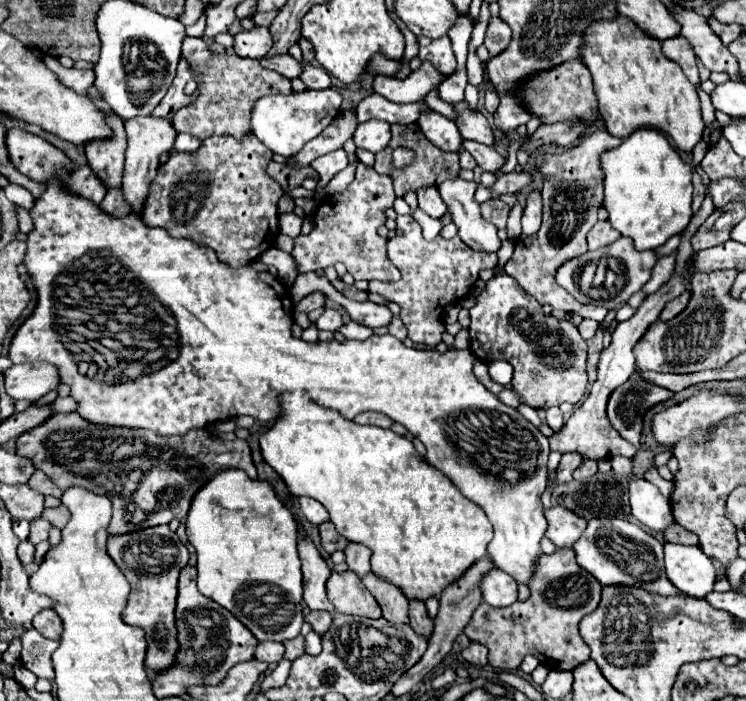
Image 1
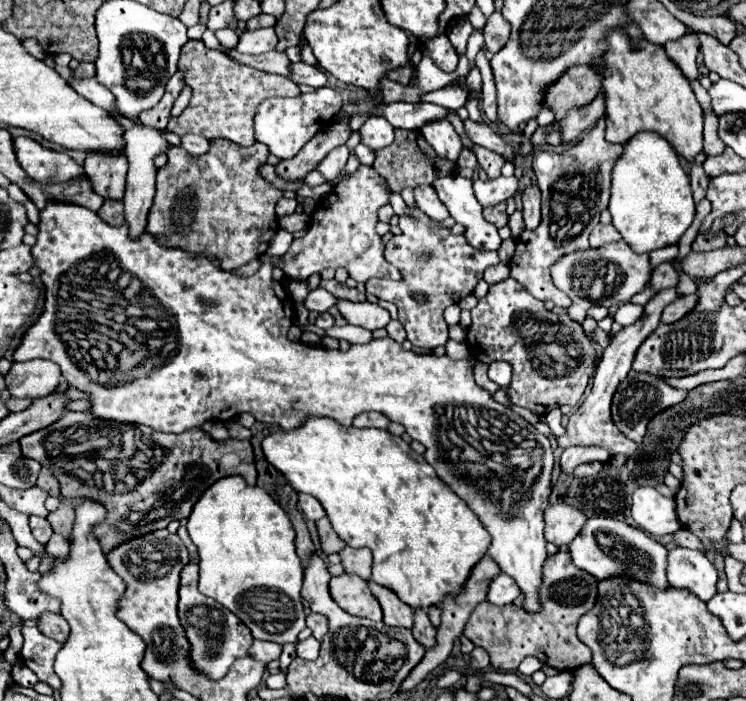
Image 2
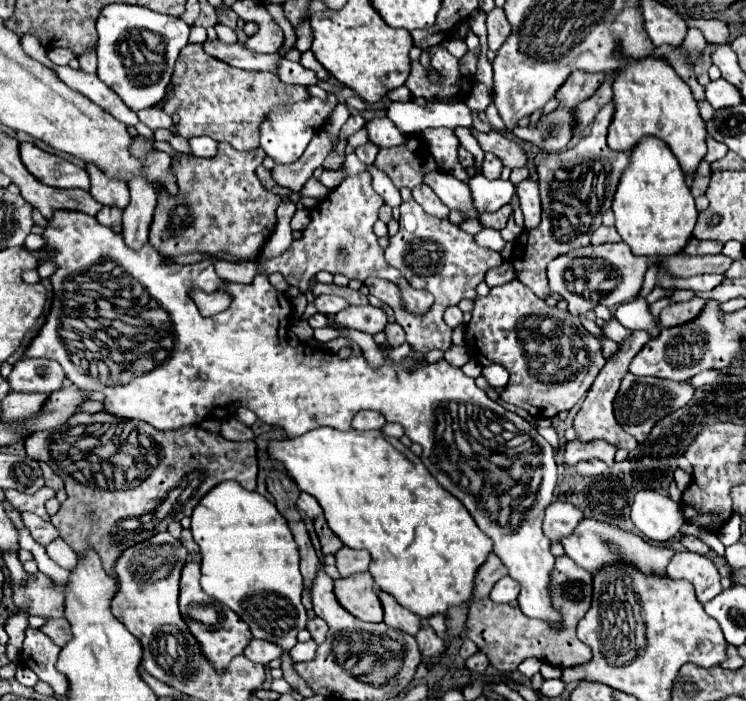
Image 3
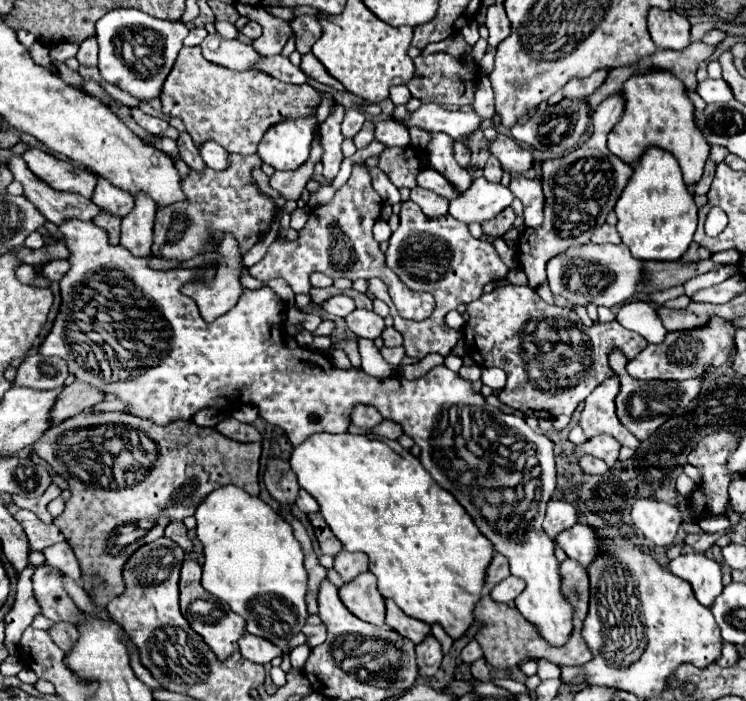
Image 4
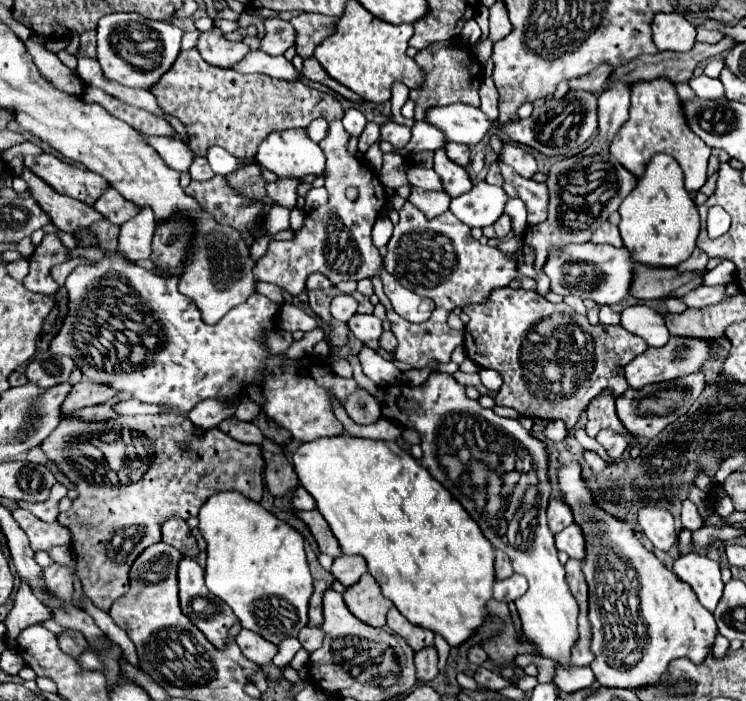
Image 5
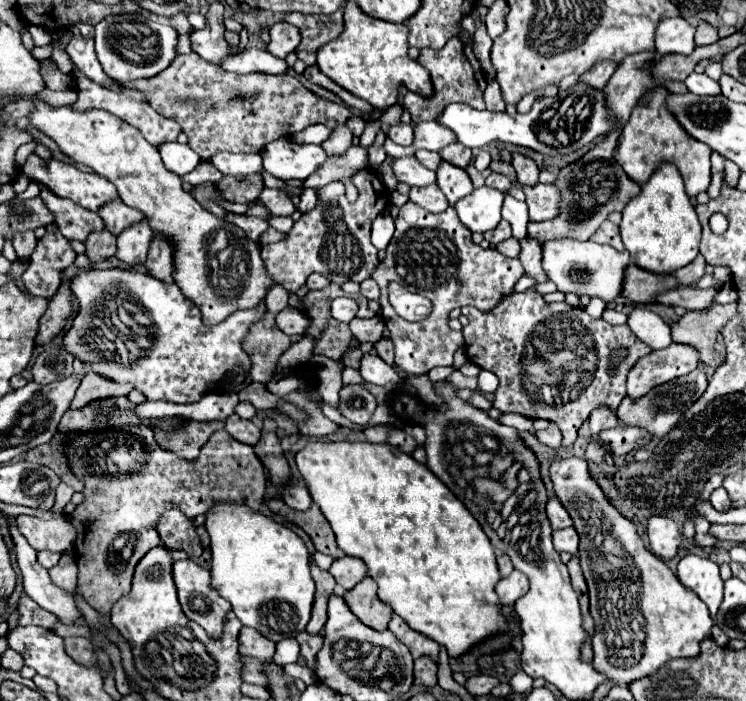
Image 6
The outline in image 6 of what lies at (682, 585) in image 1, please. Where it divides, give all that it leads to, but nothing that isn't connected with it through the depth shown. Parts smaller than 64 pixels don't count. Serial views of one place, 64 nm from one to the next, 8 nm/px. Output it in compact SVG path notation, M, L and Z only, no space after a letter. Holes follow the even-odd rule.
M688 554L678 562L678 580L698 594L698 598L708 606L714 618L724 594L724 582L718 572L718 564L710 558Z

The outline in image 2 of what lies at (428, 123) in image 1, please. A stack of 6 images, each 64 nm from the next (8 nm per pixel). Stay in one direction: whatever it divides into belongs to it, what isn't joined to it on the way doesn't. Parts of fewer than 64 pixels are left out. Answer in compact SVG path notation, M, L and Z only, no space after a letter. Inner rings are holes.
M430 122L422 128L422 136L440 158L452 160L456 164L458 154L462 150L462 142L450 122Z

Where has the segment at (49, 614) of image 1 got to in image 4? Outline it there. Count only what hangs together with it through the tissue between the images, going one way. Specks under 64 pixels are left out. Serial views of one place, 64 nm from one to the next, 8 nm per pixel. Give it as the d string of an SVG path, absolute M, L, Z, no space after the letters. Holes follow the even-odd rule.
M62 622L54 624L54 628L50 628L48 632L50 632L52 640L54 640L64 652L70 652L72 646L74 646L74 642L76 642L78 636L80 636L76 626L72 626L72 624L62 624Z

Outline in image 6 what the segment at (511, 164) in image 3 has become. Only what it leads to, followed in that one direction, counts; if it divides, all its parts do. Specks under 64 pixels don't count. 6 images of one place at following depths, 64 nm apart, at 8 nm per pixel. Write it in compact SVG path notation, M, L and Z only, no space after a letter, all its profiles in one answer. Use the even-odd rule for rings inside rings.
M512 154L512 166L514 166L516 174L518 174L516 180L518 180L522 186L538 184L538 174L540 174L540 170L538 170L538 166L534 164L532 158L522 156L522 154Z

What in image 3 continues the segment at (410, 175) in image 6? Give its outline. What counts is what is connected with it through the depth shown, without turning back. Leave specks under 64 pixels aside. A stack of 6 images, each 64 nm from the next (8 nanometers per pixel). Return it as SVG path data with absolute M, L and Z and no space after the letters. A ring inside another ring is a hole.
M438 170L428 172L428 176L424 176L424 184L430 186L448 208L460 208L470 220L478 218L476 212L472 210L472 196L468 184Z

